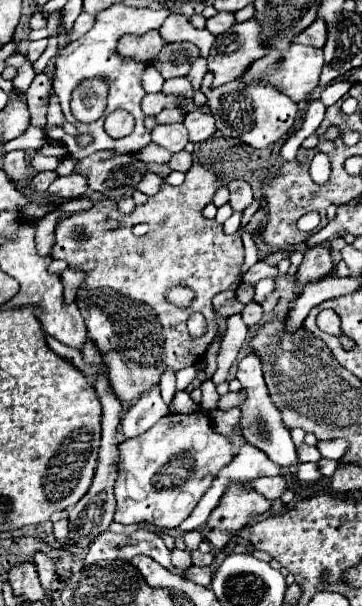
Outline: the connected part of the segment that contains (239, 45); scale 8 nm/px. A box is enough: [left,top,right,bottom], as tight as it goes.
[208,20,268,88]

